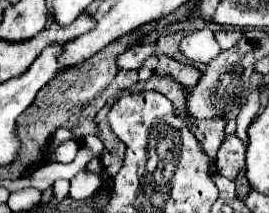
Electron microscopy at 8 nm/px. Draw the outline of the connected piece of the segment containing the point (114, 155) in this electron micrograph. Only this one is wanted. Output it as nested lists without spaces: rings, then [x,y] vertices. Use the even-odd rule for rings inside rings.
[[[110,105],[104,106],[95,116],[95,121],[99,125],[99,139],[103,141],[105,149],[103,149],[103,155],[101,155],[101,165],[103,165],[103,171],[109,175],[109,177],[115,177],[117,169],[120,169],[123,165],[126,145],[117,138],[117,135],[111,131],[109,123],[107,121],[107,113]]]

